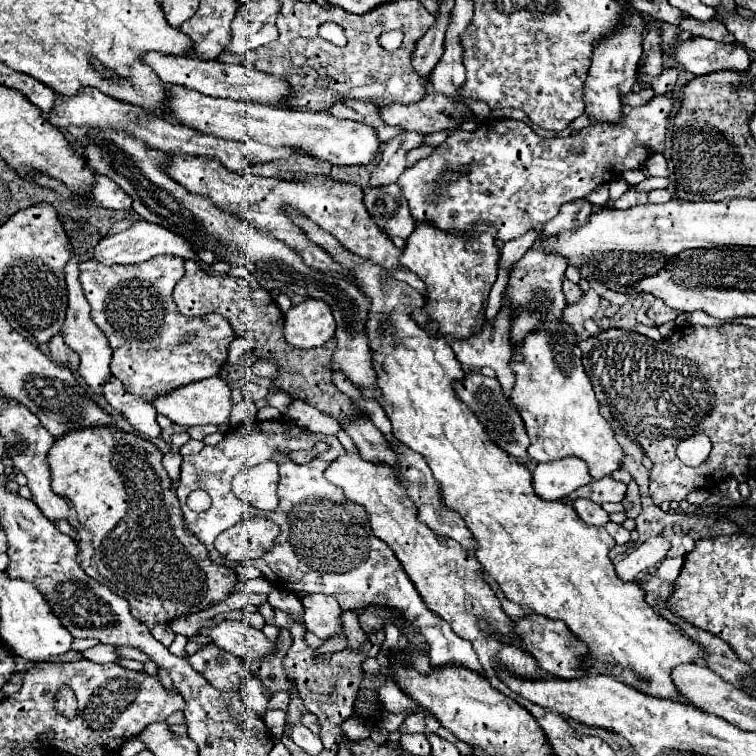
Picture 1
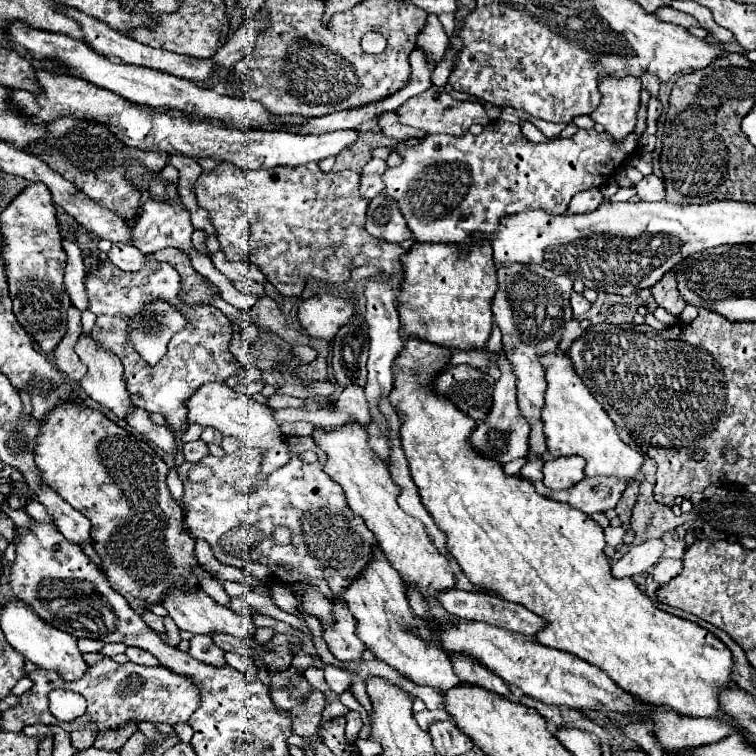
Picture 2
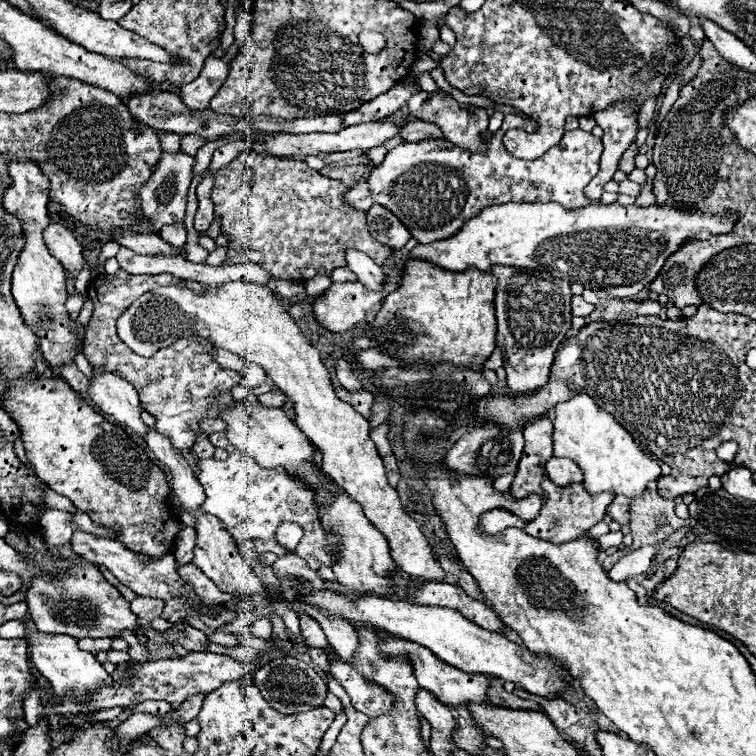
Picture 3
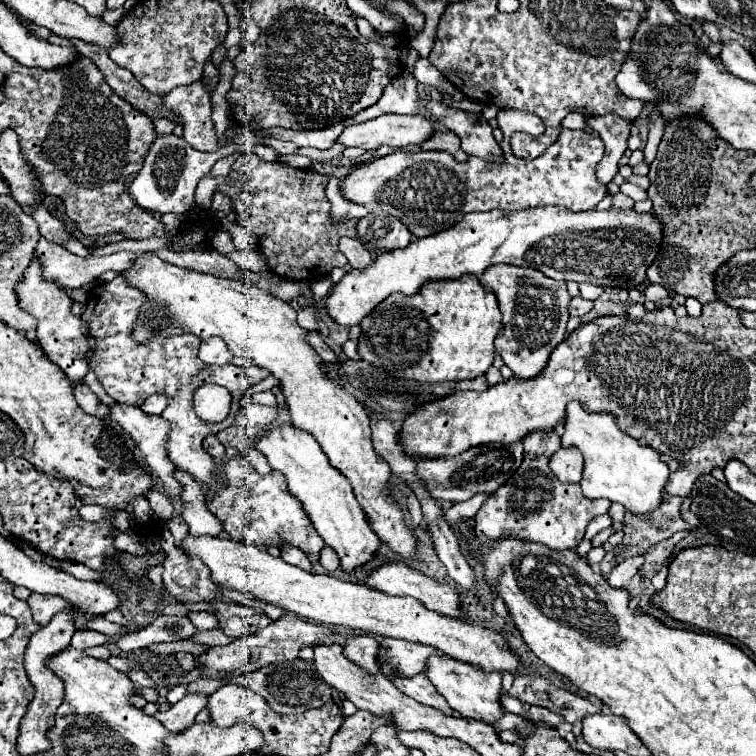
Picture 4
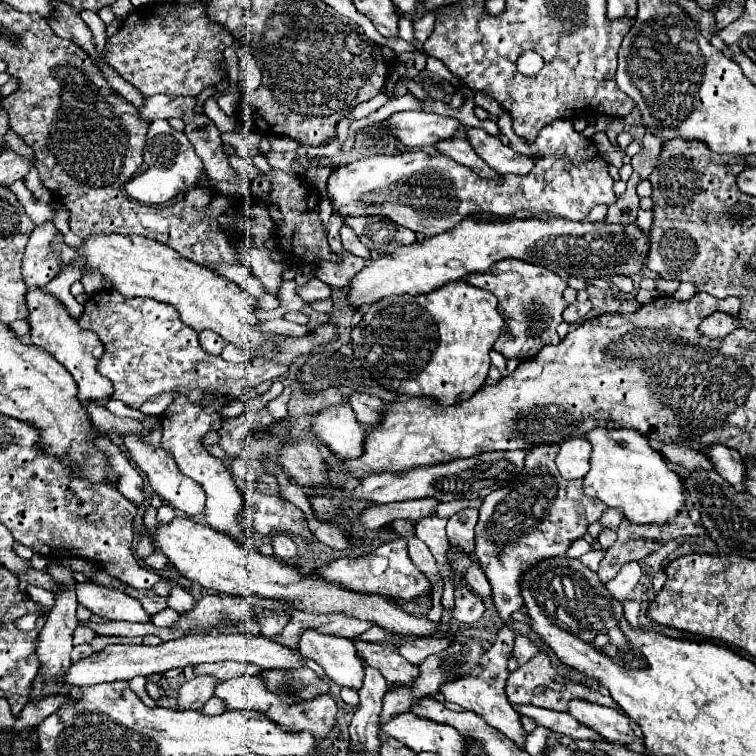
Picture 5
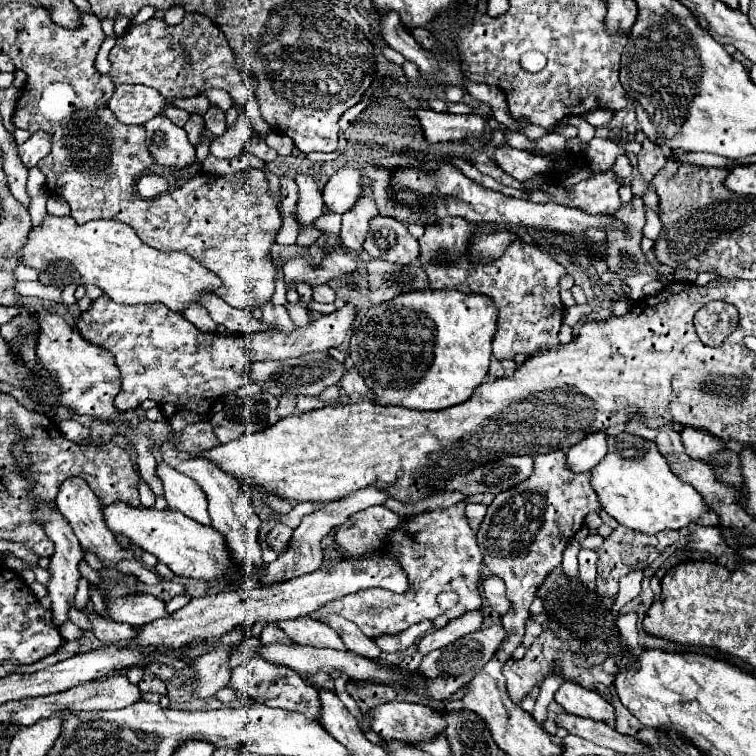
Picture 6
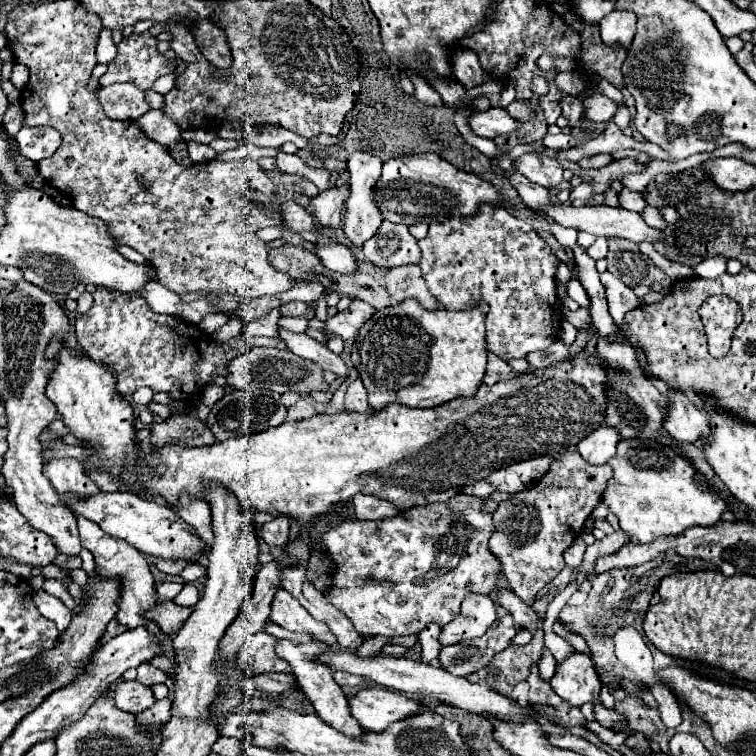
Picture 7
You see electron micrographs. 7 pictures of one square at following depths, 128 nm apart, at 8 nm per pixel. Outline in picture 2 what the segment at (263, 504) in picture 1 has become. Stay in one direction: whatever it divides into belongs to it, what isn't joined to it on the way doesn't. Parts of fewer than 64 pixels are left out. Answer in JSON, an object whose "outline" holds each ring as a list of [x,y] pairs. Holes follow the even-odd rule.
{"outline":[[[210,382],[200,386],[194,396],[188,400],[188,420],[190,424],[212,426],[224,436],[236,438],[238,446],[250,446],[262,450],[262,474],[270,474],[284,466],[290,460],[288,436],[280,430],[280,424],[274,418],[274,410],[266,404],[252,400],[250,396],[230,390],[226,384]]]}

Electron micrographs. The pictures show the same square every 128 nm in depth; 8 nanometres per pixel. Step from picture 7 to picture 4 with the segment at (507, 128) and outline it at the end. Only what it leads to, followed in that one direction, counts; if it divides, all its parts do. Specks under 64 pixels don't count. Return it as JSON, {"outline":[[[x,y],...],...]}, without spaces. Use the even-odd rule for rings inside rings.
{"outline":[[[384,114],[374,120],[348,126],[338,142],[344,146],[358,146],[362,150],[378,150],[388,144],[394,148],[406,148],[408,144],[424,144],[434,134],[434,122],[426,116]]]}

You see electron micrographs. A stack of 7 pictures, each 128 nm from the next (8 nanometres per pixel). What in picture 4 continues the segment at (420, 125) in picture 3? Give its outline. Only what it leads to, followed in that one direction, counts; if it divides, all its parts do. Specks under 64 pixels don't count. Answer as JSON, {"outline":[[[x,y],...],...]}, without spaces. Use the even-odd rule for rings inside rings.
{"outline":[[[438,128],[436,134],[424,142],[422,150],[442,150],[442,152],[452,154],[458,162],[468,160],[468,154],[464,154],[460,148],[460,138],[454,132],[446,132],[442,128]]]}

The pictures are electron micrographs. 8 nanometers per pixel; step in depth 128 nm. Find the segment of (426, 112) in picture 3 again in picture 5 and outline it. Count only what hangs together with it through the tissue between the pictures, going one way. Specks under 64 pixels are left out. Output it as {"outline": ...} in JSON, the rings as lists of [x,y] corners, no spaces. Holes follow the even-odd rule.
{"outline":[[[470,128],[468,140],[476,154],[496,172],[500,174],[518,174],[526,176],[534,168],[534,160],[530,156],[520,156],[518,152],[512,152],[506,144],[500,142],[500,138],[490,136],[482,128]]]}

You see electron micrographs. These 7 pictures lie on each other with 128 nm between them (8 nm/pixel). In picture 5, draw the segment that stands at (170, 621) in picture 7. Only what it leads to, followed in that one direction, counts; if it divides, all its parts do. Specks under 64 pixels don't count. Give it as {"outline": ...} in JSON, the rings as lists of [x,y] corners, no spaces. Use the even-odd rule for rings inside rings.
{"outline":[[[92,582],[76,584],[76,596],[82,606],[92,614],[98,614],[106,620],[128,620],[128,622],[150,622],[152,616],[146,614],[140,600],[126,596],[120,590],[110,590],[96,586]]]}

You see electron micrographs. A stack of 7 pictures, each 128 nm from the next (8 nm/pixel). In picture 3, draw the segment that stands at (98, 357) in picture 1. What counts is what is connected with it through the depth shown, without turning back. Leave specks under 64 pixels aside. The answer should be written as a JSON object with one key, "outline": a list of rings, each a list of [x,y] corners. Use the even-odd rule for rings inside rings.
{"outline":[[[54,222],[48,224],[48,228],[44,230],[44,242],[50,254],[58,258],[64,268],[68,268],[70,272],[82,270],[82,248],[68,228]],[[98,370],[94,372],[96,372],[96,378],[92,380],[92,386],[90,386],[90,400],[94,402],[94,406],[110,414],[116,422],[136,430],[136,434],[144,438],[152,428],[146,426],[140,418],[142,406],[134,386],[116,374],[98,372]]]}

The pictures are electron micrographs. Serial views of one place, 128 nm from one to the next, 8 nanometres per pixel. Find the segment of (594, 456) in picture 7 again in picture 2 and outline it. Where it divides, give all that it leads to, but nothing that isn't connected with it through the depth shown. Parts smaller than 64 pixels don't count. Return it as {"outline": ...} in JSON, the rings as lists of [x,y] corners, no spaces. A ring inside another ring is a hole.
{"outline":[[[564,456],[544,464],[544,486],[564,490],[584,480],[584,460],[580,456]]]}

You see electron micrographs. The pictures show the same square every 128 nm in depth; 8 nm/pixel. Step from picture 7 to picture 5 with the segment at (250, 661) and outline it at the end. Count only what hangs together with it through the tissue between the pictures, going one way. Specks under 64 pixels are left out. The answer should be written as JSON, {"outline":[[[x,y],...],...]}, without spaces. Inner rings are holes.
{"outline":[[[238,676],[238,678],[232,678],[232,680],[220,682],[216,686],[214,694],[226,702],[228,710],[260,710],[270,720],[274,720],[276,724],[284,726],[286,730],[310,730],[316,736],[318,742],[324,740],[326,734],[330,732],[330,728],[336,724],[336,712],[338,712],[338,708],[336,708],[336,702],[332,700],[330,694],[316,696],[314,700],[286,704],[284,700],[280,700],[280,696],[276,692],[272,692],[264,684],[262,676]]]}

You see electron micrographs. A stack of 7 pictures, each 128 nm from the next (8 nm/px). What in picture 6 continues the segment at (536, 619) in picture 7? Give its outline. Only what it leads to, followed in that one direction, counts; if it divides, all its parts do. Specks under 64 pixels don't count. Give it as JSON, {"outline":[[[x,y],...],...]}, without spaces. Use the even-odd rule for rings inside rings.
{"outline":[[[488,576],[484,578],[482,582],[482,592],[484,592],[484,598],[490,602],[490,606],[504,616],[504,612],[510,612],[510,606],[512,602],[506,598],[506,588],[504,588],[504,582],[498,578],[498,576]]]}

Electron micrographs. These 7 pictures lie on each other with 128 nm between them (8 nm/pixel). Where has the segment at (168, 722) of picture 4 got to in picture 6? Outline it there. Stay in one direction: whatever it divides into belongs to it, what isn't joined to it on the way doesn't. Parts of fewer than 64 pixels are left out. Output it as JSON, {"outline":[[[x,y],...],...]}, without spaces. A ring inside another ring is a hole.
{"outline":[[[250,626],[232,628],[222,638],[218,638],[218,642],[220,642],[218,648],[214,648],[208,654],[194,660],[194,668],[196,668],[194,694],[196,696],[200,696],[200,698],[214,696],[220,688],[224,688],[228,684],[228,680],[230,680],[230,652],[246,638],[248,628]]]}

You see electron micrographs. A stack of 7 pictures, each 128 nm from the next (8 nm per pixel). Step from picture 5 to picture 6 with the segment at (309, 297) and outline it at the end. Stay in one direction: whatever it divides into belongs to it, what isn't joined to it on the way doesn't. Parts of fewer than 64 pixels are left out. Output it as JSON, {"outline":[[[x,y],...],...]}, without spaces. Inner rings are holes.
{"outline":[[[320,284],[320,286],[314,288],[312,298],[314,298],[316,302],[334,302],[334,300],[336,300],[336,294],[334,294],[334,290],[332,290],[328,284]]]}

